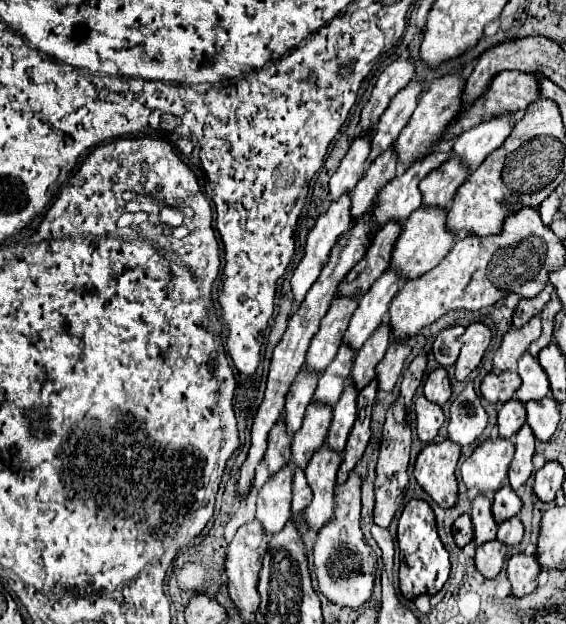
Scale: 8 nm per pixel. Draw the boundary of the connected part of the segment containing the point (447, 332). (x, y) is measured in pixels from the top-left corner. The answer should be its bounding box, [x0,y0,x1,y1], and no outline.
[433,326,465,368]

